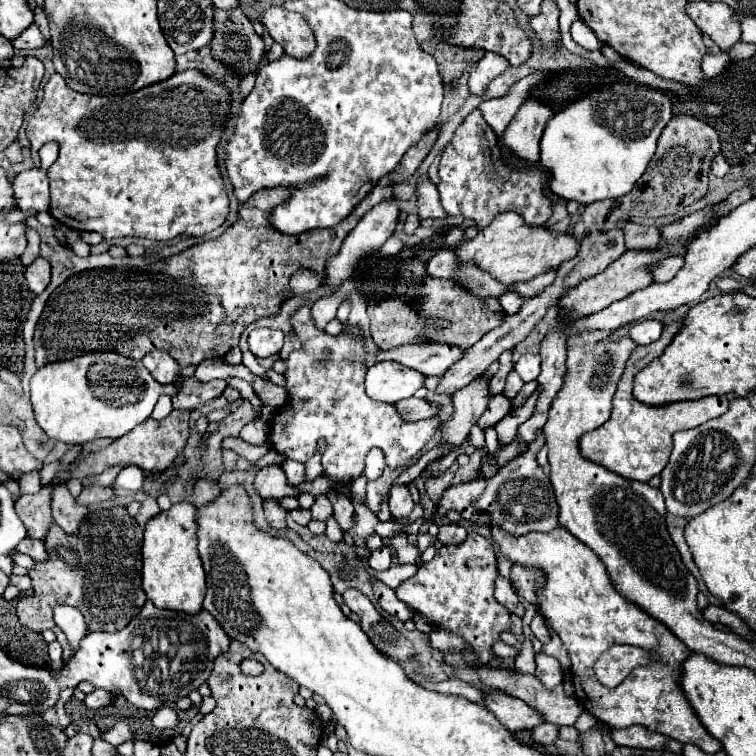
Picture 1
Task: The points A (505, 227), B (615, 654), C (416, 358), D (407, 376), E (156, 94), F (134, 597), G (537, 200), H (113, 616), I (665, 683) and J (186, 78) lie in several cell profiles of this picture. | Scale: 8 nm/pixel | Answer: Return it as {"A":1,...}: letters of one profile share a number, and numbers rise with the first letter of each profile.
{"A":1,"B":2,"C":3,"D":4,"E":5,"F":6,"G":7,"H":6,"I":8,"J":5}

